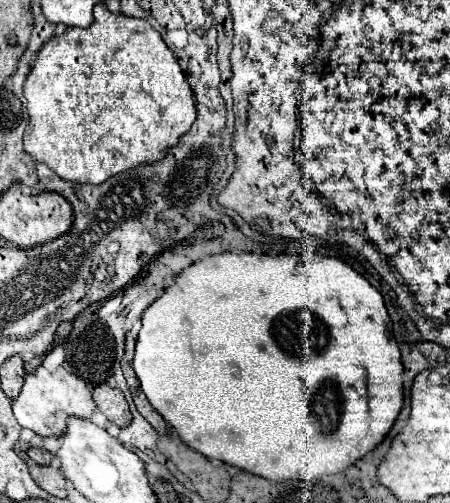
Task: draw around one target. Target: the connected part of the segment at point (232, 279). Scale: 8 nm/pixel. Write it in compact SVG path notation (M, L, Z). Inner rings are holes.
M222 252L206 256L182 270L174 284L154 300L142 314L142 328L136 338L132 368L140 380L140 388L150 404L162 414L162 418L176 428L180 438L196 452L264 476L272 482L280 480L316 480L324 474L342 472L364 454L376 448L392 428L396 416L402 410L402 362L396 338L392 336L392 322L388 318L382 294L362 278L352 266L334 256L322 254L252 254L252 252Z

